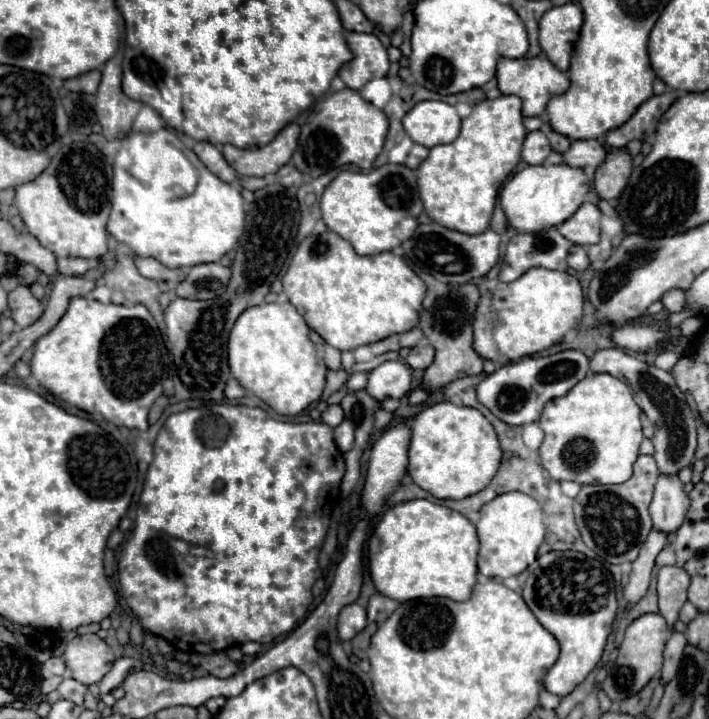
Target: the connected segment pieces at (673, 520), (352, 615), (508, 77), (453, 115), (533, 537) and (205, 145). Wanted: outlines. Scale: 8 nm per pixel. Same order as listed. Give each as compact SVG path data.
M658 476L654 498L650 502L652 528L664 534L672 534L684 522L684 510L688 510L688 494L682 490L678 476Z
M354 602L340 610L338 616L340 640L352 640L360 630L364 630L364 626L366 626L366 610L362 606Z
M546 56L520 58L520 60L500 58L496 80L498 80L498 90L502 94L516 94L522 98L524 116L540 116L546 110L546 104L550 102L552 94L560 94L560 90L568 90L568 76L556 70L556 66L552 66L552 62L548 62Z
M438 100L418 102L402 118L406 134L416 144L426 148L454 142L456 134L460 132L460 122L462 118L458 116L456 108Z
M506 492L486 502L480 508L480 520L476 524L480 538L478 570L488 578L508 578L524 572L538 554L538 546L544 542L544 524L540 504L524 492Z
M196 142L192 150L202 160L202 164L208 170L212 170L212 174L216 174L220 180L224 180L224 182L236 182L238 180L238 174L228 166L228 162L224 160L222 152L214 144L210 144L210 142Z

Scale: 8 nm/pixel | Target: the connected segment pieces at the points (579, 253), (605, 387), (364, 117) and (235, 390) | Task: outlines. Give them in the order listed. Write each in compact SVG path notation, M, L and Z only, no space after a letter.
M574 244L572 250L570 250L570 254L568 254L568 258L566 258L566 262L574 270L586 270L588 264L590 264L588 254L586 254L586 248L580 246L580 244Z
M590 372L566 396L554 398L544 408L544 414L538 420L540 428L544 430L544 442L538 448L540 464L558 482L572 480L582 486L584 484L622 484L632 476L632 464L636 462L640 442L644 440L640 416L642 416L642 410L634 402L632 392L622 380L610 374Z
M342 88L338 92L326 94L312 110L308 124L302 126L298 150L292 156L292 164L316 178L332 168L344 164L356 164L358 168L370 168L376 156L382 152L384 140L388 134L388 118L386 114L364 100L356 90Z
M230 378L228 382L226 382L226 388L224 388L224 396L228 398L228 400L238 400L238 398L242 398L246 394L246 390L234 380L234 378Z

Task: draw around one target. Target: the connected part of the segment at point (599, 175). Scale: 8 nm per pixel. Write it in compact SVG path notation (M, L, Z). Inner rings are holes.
M608 150L606 160L598 166L594 176L596 192L604 200L614 200L620 196L620 190L624 190L628 178L632 172L632 156L628 150L612 152Z

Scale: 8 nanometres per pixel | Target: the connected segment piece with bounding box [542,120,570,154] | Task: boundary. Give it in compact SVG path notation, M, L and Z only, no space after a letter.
M544 120L544 124L542 124L542 130L544 130L544 134L548 136L552 150L556 150L556 152L560 152L560 154L564 154L564 150L568 150L568 146L570 146L570 140L568 140L568 136L554 132L554 130L552 130L552 126L548 124L548 120Z

